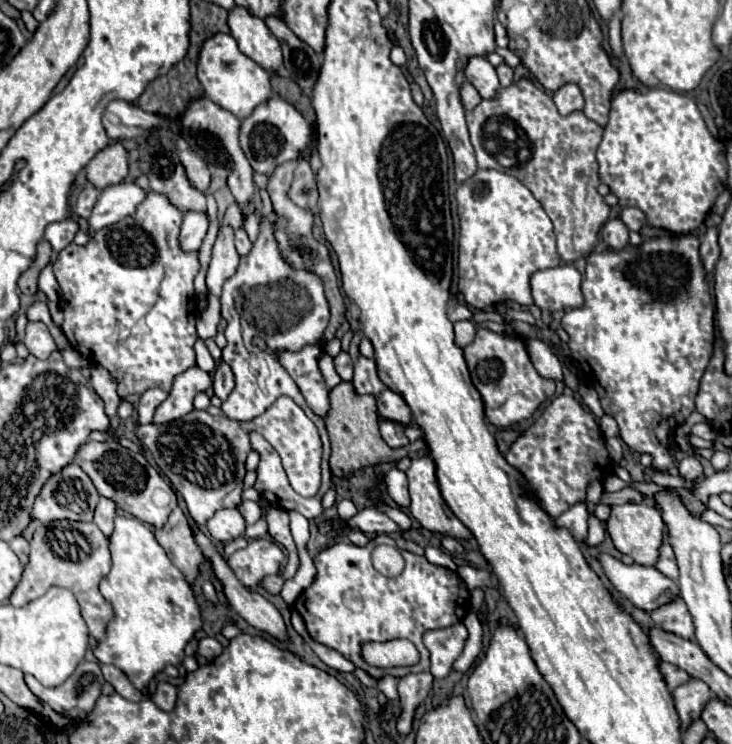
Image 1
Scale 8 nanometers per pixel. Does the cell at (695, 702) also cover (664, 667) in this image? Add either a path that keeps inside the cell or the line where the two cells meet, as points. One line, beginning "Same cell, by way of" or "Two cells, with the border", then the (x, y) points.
Two cells, with the border (671, 691), (675, 690), (677, 686), (685, 684), (685, 682), (688, 682), (691, 678)

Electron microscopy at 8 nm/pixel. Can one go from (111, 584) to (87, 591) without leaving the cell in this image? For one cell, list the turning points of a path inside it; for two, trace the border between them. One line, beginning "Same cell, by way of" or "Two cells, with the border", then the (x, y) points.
Two cells, with the border (98, 641), (104, 638), (107, 624), (113, 617), (112, 606), (105, 600), (105, 597), (99, 590), (100, 581), (112, 568), (108, 537)

